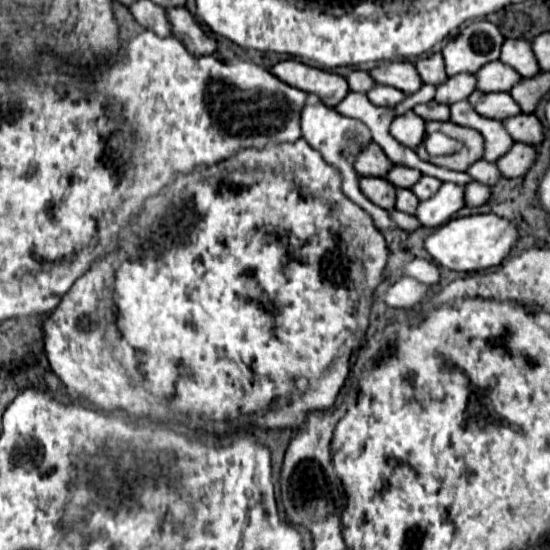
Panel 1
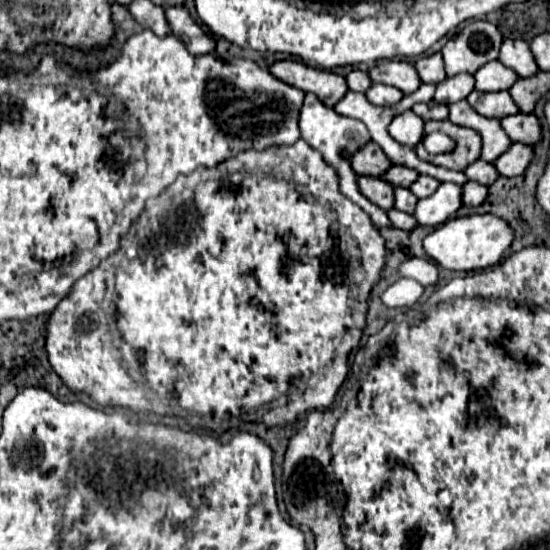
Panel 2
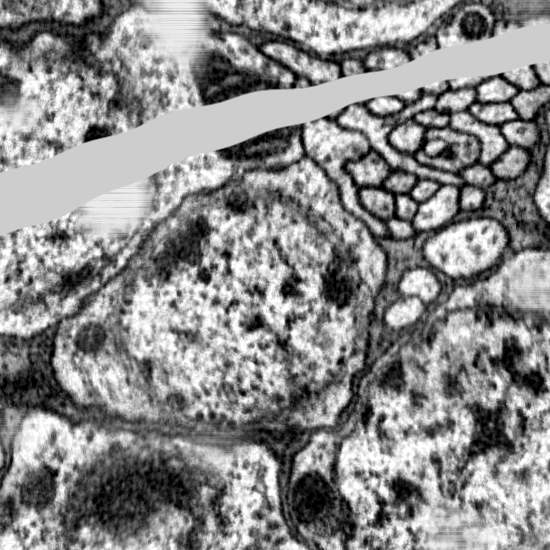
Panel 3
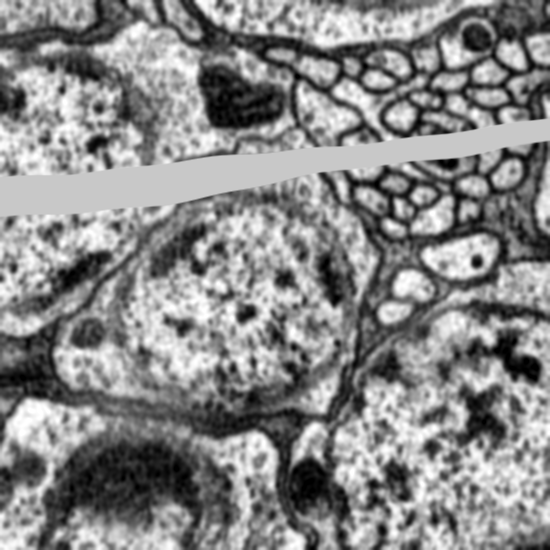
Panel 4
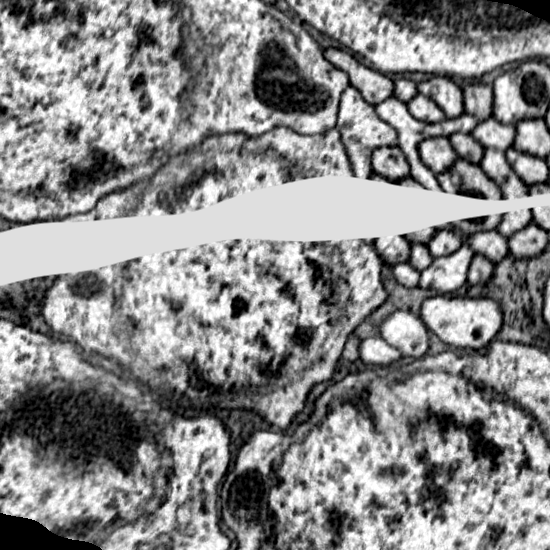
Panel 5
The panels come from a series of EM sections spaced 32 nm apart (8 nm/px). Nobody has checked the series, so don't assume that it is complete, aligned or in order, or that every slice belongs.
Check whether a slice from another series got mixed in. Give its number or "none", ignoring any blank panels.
none

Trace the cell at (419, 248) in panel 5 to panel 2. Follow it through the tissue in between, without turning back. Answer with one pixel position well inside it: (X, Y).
(405, 201)

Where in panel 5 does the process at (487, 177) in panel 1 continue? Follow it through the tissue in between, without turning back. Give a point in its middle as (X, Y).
(495, 247)

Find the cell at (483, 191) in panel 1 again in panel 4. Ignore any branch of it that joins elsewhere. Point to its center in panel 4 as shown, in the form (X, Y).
(470, 211)

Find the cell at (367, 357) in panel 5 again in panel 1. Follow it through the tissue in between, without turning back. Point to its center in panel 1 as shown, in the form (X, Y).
(408, 294)

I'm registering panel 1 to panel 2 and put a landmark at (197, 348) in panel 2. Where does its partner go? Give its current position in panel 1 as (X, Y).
(197, 348)

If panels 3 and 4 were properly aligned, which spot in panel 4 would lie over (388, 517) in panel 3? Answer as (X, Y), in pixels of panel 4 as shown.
(382, 500)

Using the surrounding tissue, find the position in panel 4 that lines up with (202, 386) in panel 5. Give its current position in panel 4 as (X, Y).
(234, 394)

